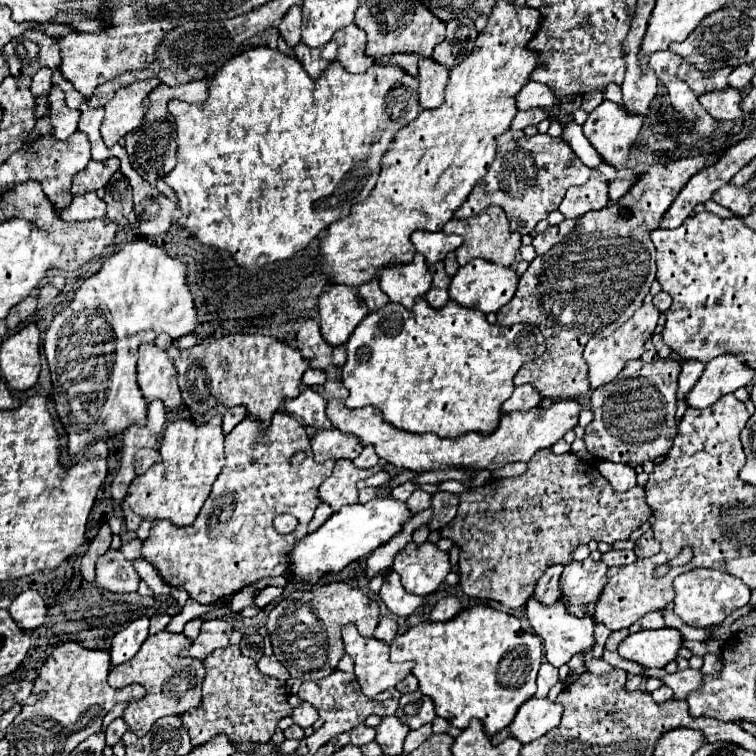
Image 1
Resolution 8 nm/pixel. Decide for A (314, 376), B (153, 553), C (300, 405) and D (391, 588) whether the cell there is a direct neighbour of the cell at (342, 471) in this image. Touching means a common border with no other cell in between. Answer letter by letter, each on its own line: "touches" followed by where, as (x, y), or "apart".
A: apart
B: touches (323, 482)
C: apart
D: apart

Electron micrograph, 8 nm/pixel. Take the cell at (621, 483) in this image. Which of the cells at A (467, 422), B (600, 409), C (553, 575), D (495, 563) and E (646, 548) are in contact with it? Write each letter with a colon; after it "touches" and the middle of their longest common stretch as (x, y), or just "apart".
A: apart
B: touches (616, 462)
C: apart
D: touches (609, 481)
E: apart

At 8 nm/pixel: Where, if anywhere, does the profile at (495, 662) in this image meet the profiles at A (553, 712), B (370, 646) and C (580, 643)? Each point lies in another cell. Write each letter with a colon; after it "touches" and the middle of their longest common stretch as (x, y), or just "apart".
A: touches (513, 718)
B: touches (400, 662)
C: touches (540, 640)

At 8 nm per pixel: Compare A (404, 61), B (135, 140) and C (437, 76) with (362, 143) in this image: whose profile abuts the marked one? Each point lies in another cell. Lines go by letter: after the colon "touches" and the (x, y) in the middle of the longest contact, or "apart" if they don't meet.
A: touches (401, 69)
B: touches (176, 133)
C: touches (417, 93)

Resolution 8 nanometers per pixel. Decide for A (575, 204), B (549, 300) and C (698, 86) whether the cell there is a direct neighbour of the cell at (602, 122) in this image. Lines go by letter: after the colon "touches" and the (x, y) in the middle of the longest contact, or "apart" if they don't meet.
A: touches (608, 191)
B: touches (628, 191)
C: apart

